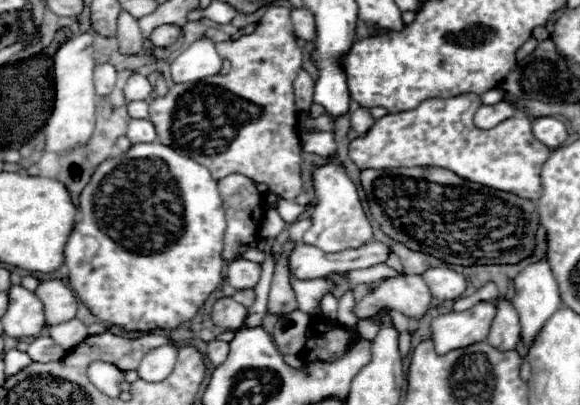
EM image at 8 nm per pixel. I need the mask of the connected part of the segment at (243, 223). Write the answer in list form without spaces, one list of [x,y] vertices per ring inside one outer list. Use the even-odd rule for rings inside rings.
[[[227,175],[217,181],[219,183],[219,193],[223,199],[223,207],[227,213],[227,231],[225,231],[225,249],[223,249],[223,259],[233,261],[247,249],[255,247],[259,241],[259,223],[267,211],[265,197],[259,193],[257,185],[245,177],[245,175]]]

